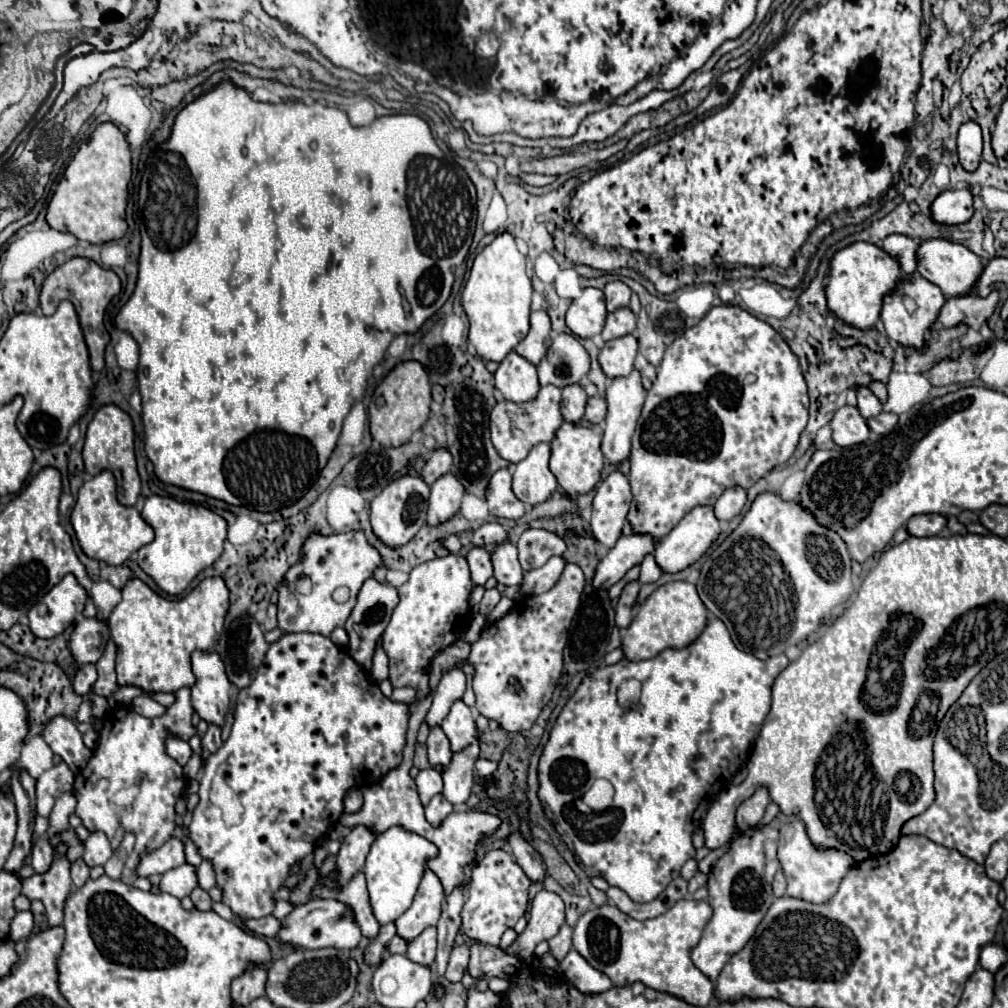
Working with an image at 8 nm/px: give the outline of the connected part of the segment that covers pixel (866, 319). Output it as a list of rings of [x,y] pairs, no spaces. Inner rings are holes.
[[[853,242],[831,258],[831,272],[829,272],[829,282],[825,286],[825,296],[827,296],[827,306],[837,318],[843,322],[855,326],[855,328],[873,328],[875,322],[879,320],[883,296],[895,288],[895,284],[903,278],[903,272],[899,264],[879,246],[869,244],[869,242]]]

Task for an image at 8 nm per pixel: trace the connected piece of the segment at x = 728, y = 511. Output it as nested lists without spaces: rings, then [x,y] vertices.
[[[737,486],[737,488],[725,490],[713,506],[717,520],[723,520],[723,522],[733,520],[743,510],[745,502],[747,502],[747,492],[743,488]]]

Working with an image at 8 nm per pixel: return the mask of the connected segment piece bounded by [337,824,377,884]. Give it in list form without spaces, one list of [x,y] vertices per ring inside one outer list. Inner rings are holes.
[[[361,824],[353,826],[349,836],[345,836],[345,840],[341,842],[341,850],[337,854],[337,870],[341,884],[347,884],[363,868],[367,852],[375,838],[377,834]]]

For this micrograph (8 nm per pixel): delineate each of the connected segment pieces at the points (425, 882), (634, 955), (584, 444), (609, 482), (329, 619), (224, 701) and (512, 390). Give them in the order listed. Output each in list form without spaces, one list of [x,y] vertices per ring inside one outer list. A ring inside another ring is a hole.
[[[425,870],[425,876],[419,884],[411,908],[407,908],[395,920],[397,936],[411,942],[415,940],[415,936],[419,936],[419,932],[423,932],[423,928],[437,926],[443,904],[445,904],[445,890],[439,878],[431,870]]]
[[[679,900],[665,914],[639,922],[623,914],[617,906],[605,904],[579,918],[573,932],[573,946],[593,968],[607,974],[615,986],[643,982],[691,1006],[709,1006],[713,1000],[713,982],[693,966],[689,954],[699,942],[711,914],[711,906],[703,900]]]
[[[563,422],[559,432],[555,432],[551,440],[551,462],[549,468],[555,474],[557,482],[563,486],[567,494],[585,494],[595,488],[603,470],[603,454],[601,454],[601,436],[603,430],[597,424],[581,422]]]
[[[611,472],[595,490],[593,498],[593,516],[591,516],[591,532],[605,548],[611,548],[625,524],[625,516],[631,504],[631,486],[623,472]]]
[[[363,530],[347,532],[347,534],[329,534],[323,536],[319,532],[313,532],[307,536],[303,544],[303,556],[299,564],[293,564],[287,570],[287,576],[279,584],[279,628],[283,632],[317,632],[323,636],[331,636],[331,632],[345,624],[349,618],[359,588],[367,578],[373,578],[375,570],[383,566],[383,558],[379,556],[377,548],[371,548],[369,540],[363,536]],[[311,580],[311,592],[297,590],[297,582]],[[347,586],[351,590],[351,596],[345,604],[337,604],[331,594],[335,588]]]
[[[195,650],[191,660],[197,678],[191,688],[191,704],[203,720],[223,726],[231,702],[231,682],[227,680],[223,660],[217,652],[203,650]]]
[[[509,352],[495,372],[495,388],[511,402],[527,402],[533,400],[539,392],[539,380],[535,366],[519,356],[517,352]]]

